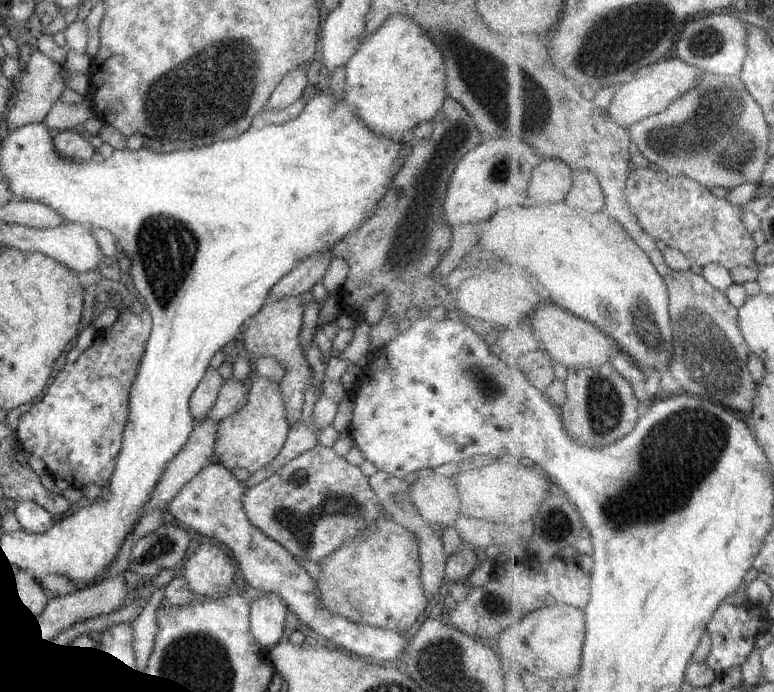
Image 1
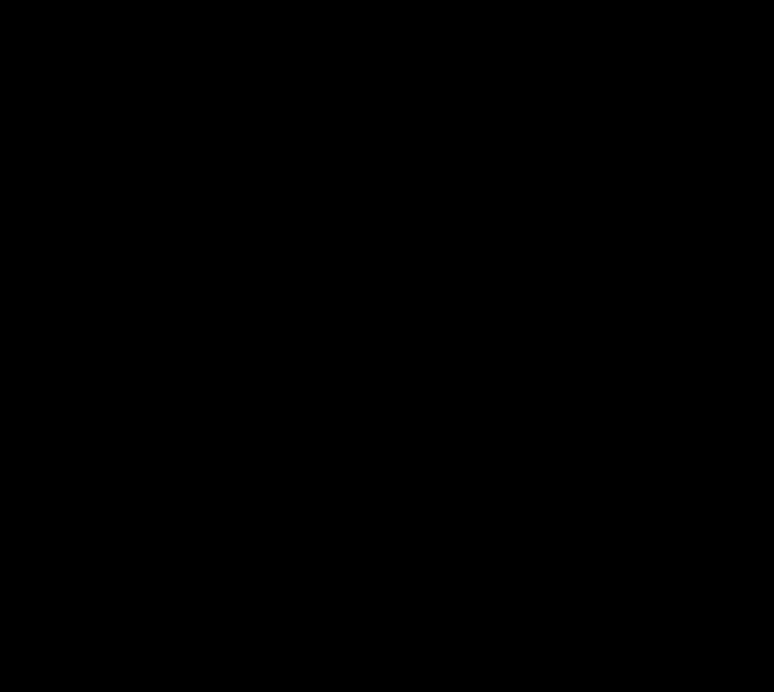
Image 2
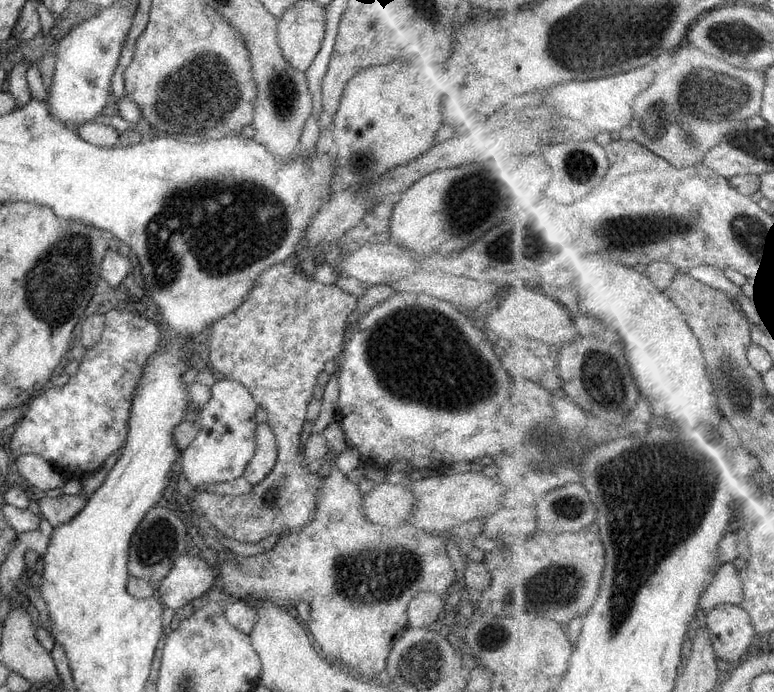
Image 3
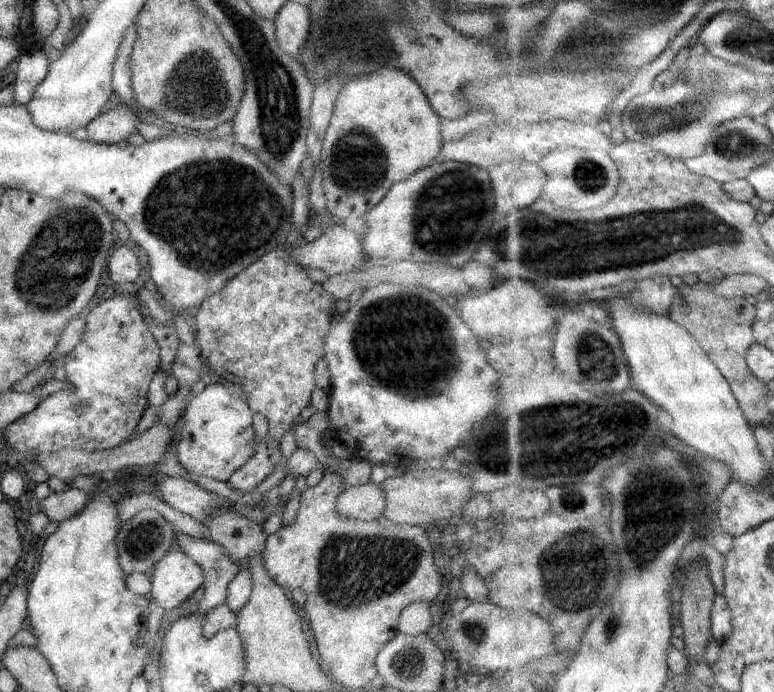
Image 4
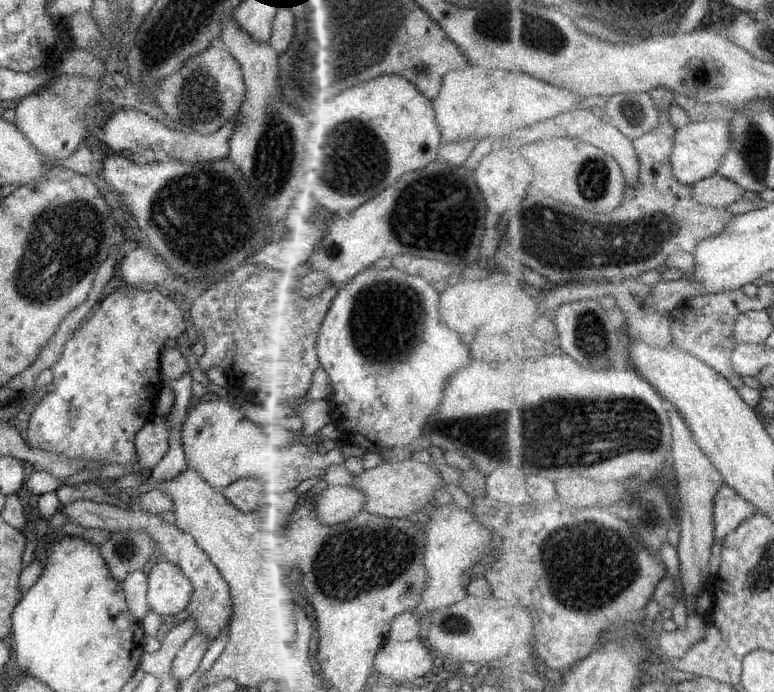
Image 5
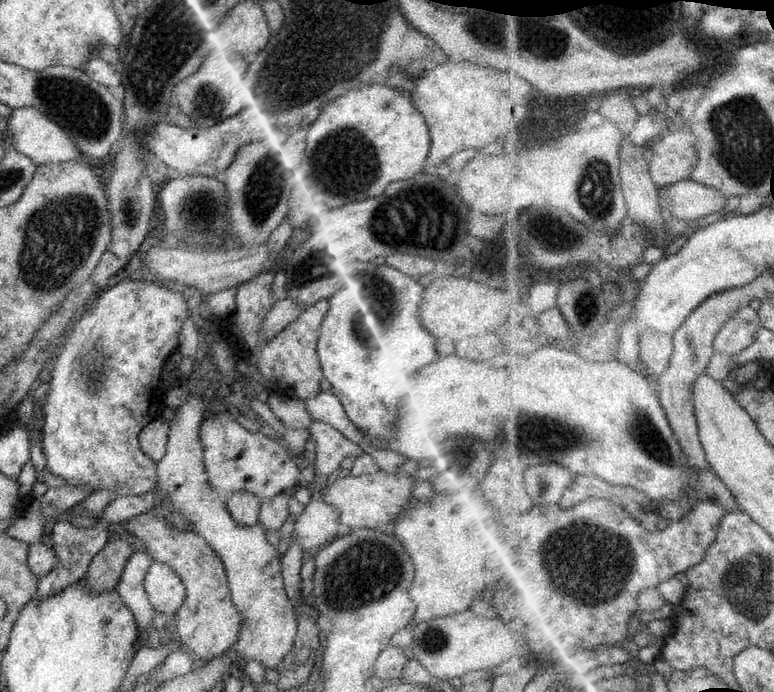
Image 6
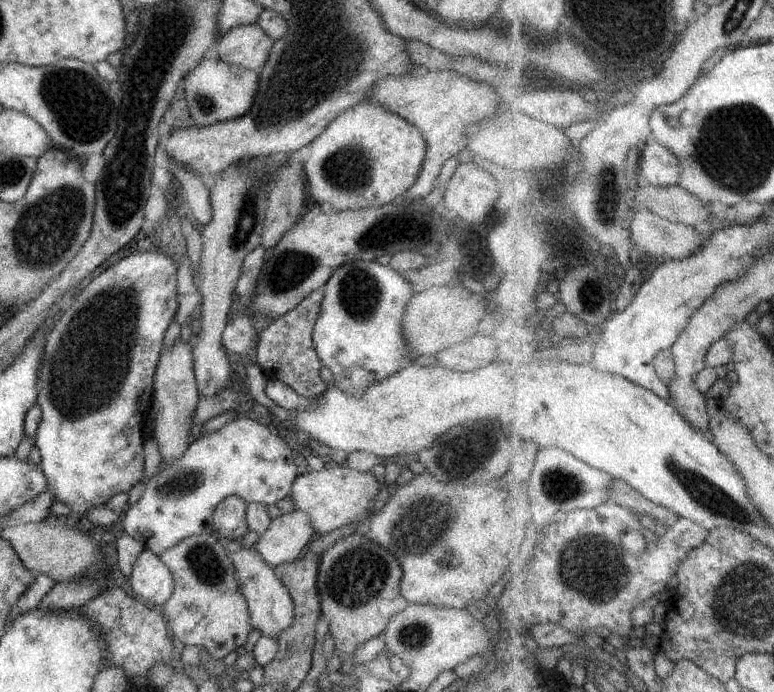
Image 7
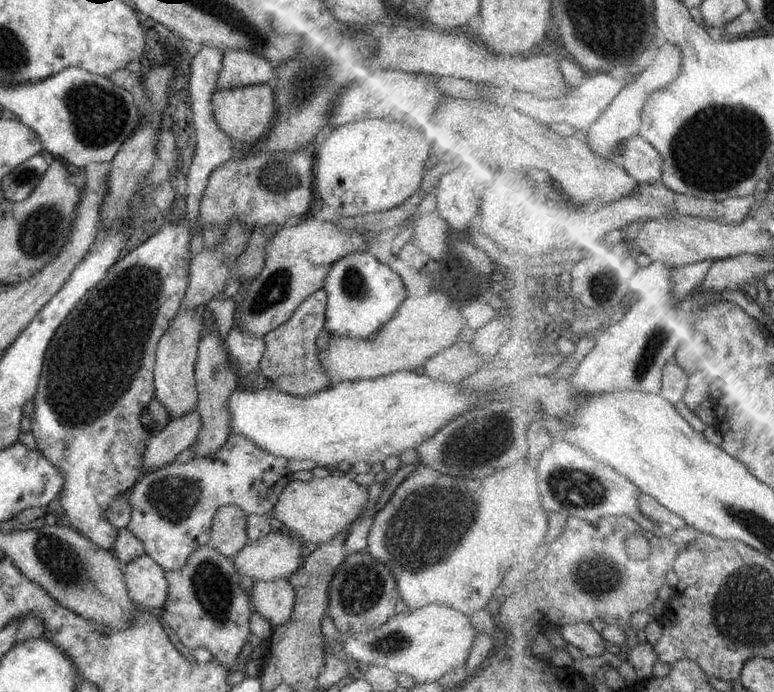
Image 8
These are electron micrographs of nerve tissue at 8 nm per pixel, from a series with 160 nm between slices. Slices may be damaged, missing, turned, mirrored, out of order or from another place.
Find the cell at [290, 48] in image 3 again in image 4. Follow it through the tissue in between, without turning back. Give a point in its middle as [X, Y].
[292, 25]

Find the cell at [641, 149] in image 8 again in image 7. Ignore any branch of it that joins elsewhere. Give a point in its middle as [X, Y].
[662, 168]

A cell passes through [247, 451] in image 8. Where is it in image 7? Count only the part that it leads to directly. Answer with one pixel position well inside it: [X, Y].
[244, 459]

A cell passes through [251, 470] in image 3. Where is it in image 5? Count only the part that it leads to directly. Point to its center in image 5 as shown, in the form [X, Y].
[244, 494]

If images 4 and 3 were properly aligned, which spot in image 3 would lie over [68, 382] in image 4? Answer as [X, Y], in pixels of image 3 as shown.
[71, 386]

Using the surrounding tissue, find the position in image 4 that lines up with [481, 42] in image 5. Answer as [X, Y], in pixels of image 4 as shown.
[481, 48]

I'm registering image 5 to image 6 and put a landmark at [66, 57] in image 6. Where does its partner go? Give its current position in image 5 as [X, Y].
[63, 57]

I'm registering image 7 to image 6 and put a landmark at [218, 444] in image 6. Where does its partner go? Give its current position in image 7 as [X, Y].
[215, 438]

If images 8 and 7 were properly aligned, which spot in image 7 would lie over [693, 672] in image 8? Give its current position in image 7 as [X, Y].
[688, 667]

